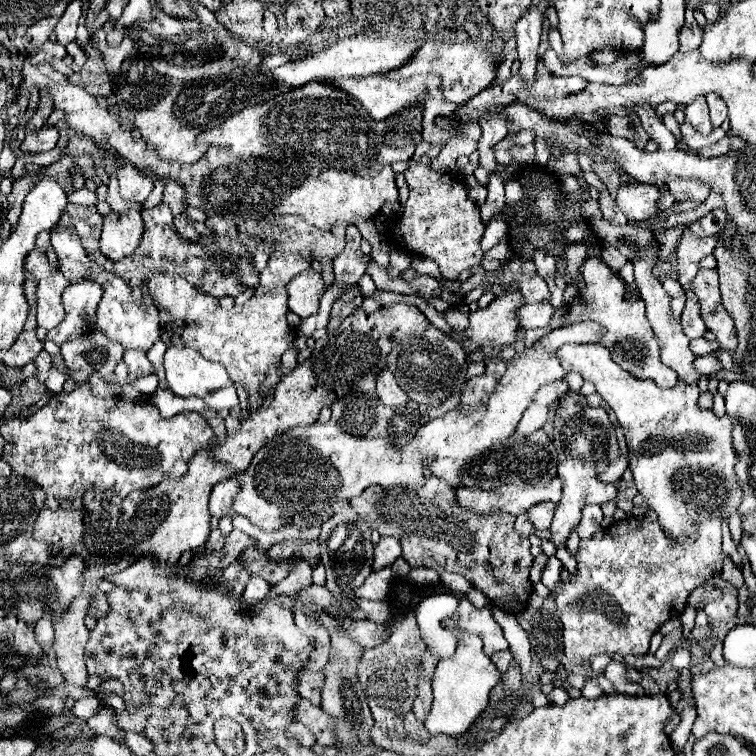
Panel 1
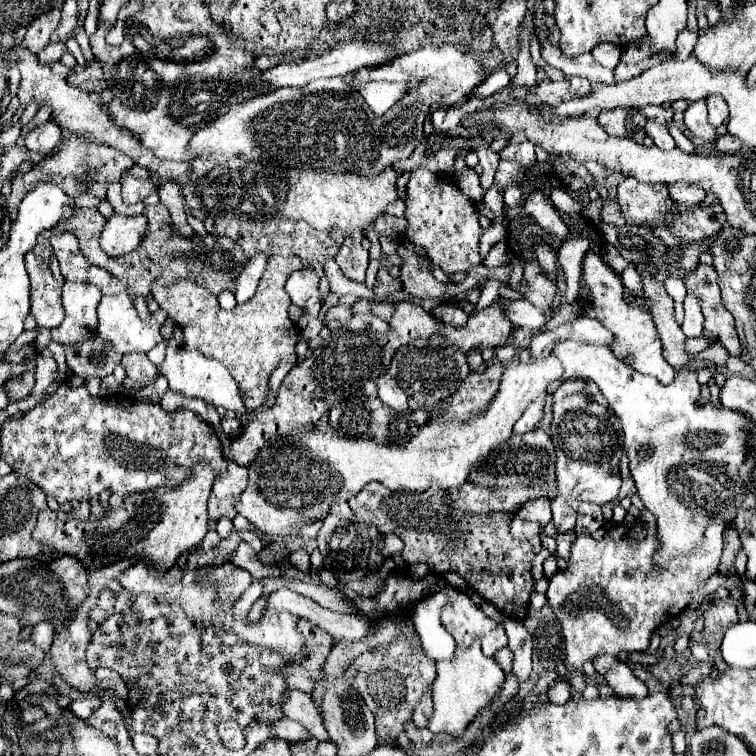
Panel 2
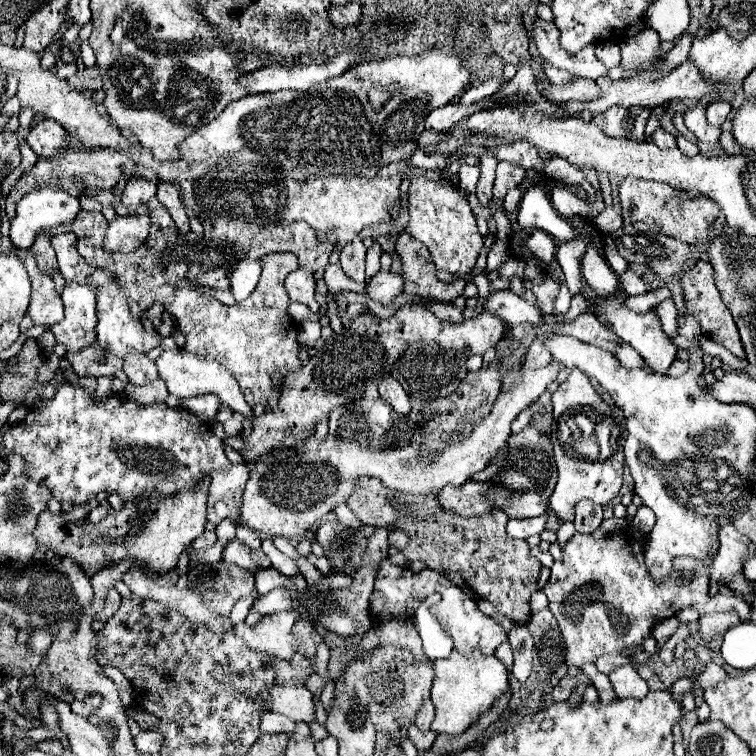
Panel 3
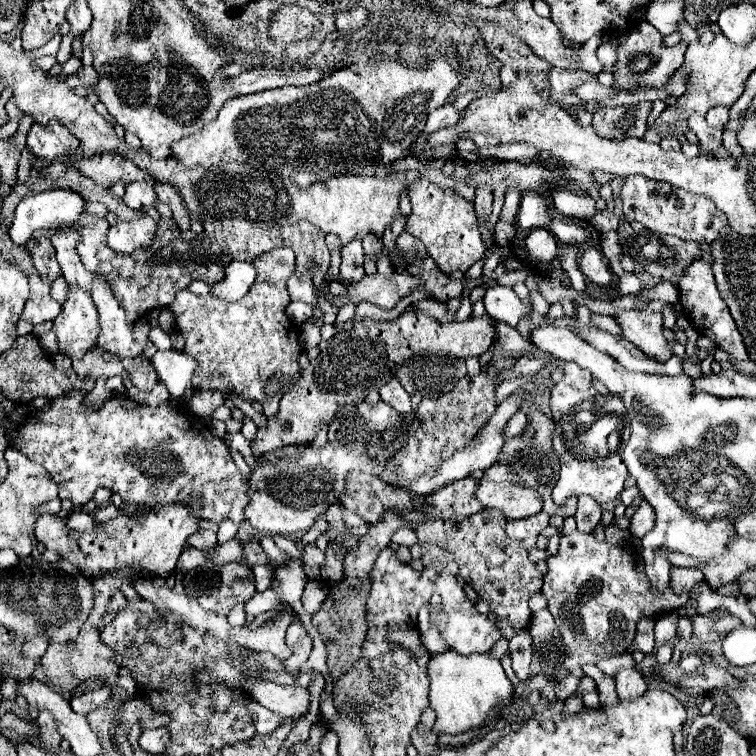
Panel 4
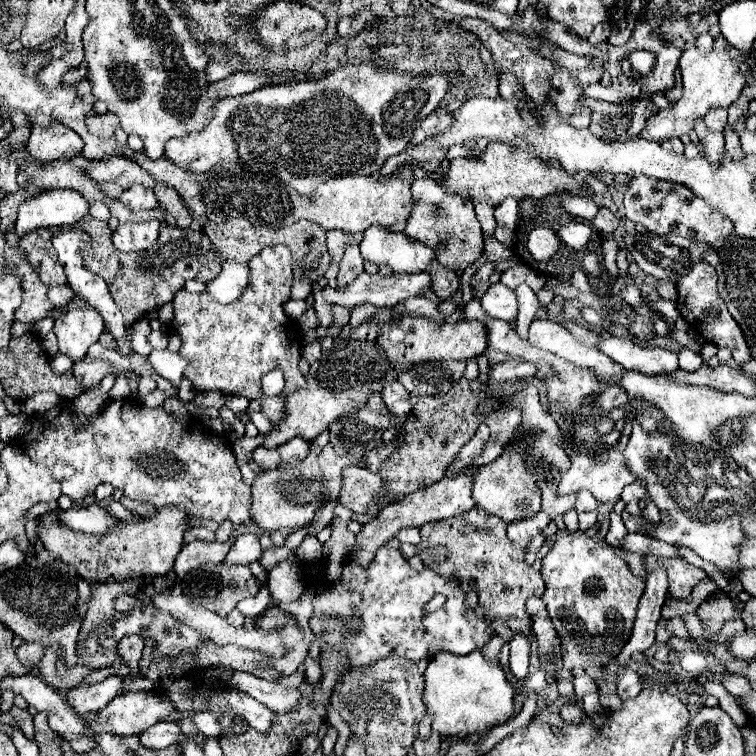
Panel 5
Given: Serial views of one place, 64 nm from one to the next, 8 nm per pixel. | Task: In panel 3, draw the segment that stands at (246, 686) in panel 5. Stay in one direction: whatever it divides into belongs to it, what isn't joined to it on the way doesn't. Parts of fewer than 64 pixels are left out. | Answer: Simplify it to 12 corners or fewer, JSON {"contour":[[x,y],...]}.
{"contour":[[296,686],[262,692],[268,710],[308,722],[314,742],[328,736],[314,722],[312,692]]}

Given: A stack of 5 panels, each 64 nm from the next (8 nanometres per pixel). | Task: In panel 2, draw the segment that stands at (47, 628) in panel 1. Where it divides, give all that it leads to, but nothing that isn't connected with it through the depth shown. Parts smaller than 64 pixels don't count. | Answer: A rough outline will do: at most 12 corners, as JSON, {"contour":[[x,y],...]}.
{"contour":[[40,622],[32,630],[34,646],[49,650],[54,629],[49,622]]}

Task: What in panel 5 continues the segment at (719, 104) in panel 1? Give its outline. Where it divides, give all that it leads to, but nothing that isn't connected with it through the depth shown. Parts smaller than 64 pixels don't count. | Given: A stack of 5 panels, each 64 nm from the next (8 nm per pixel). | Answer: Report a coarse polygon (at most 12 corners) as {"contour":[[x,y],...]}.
{"contour":[[714,108],[704,116],[708,128],[724,130],[726,108]]}

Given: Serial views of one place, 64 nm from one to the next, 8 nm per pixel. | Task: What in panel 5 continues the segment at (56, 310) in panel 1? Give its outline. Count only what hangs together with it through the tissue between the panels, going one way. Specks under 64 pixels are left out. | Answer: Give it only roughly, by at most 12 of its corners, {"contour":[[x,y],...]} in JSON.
{"contour":[[28,280],[28,296],[14,312],[20,322],[46,318],[52,304],[40,280]]}

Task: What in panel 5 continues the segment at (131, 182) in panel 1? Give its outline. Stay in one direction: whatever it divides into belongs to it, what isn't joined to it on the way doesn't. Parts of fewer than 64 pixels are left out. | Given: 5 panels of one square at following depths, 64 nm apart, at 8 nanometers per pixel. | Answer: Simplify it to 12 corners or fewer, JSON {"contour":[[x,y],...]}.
{"contour":[[140,184],[124,190],[118,198],[130,210],[158,206],[154,192]]}

